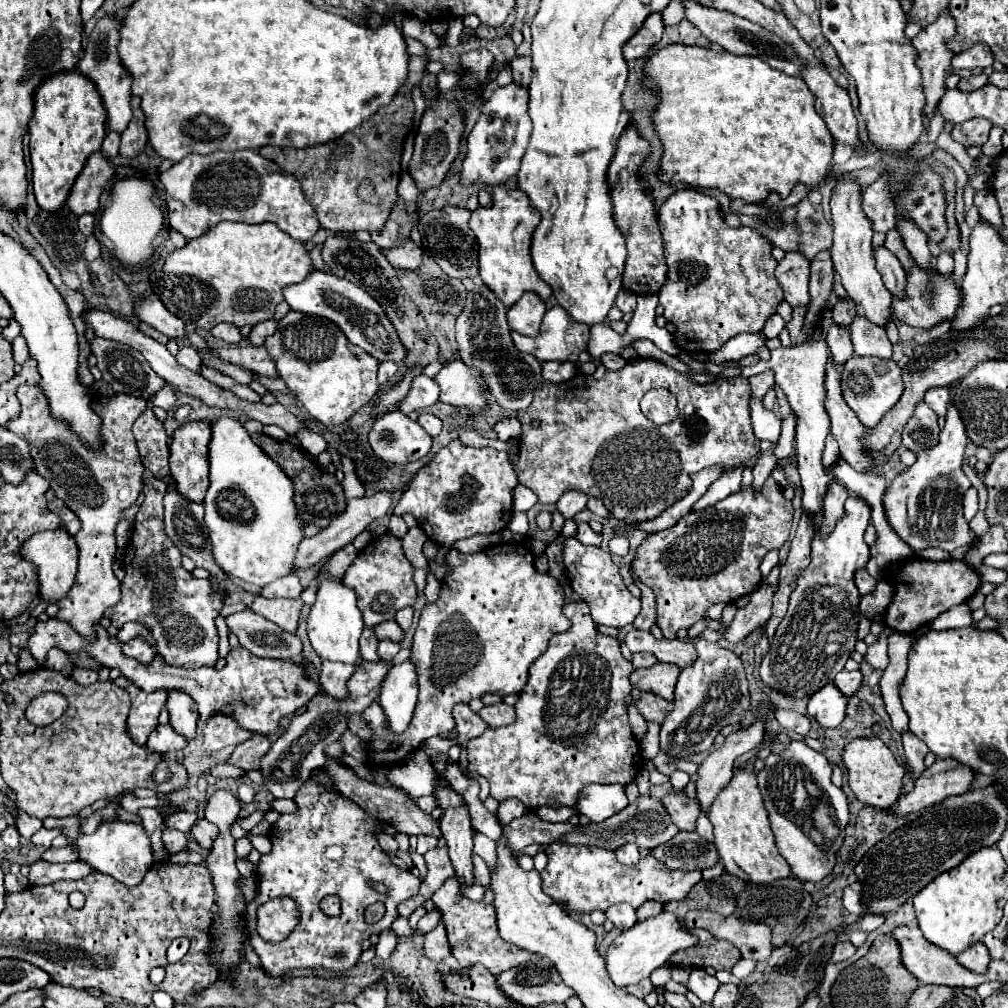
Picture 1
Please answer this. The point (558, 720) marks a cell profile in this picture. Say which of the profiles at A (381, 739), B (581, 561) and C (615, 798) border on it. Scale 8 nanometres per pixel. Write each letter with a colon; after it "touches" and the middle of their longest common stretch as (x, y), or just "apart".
A: touches (546, 646)
B: touches (590, 612)
C: touches (597, 783)

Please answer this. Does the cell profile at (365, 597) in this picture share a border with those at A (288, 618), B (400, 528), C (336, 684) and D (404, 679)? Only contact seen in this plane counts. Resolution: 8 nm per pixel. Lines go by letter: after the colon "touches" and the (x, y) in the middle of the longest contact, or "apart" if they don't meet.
A: apart
B: touches (393, 535)
C: apart
D: apart

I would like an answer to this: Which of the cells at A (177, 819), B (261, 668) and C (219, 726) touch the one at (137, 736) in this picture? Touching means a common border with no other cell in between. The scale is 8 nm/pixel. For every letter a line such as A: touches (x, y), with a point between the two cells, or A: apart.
A: apart
B: touches (146, 691)
C: apart

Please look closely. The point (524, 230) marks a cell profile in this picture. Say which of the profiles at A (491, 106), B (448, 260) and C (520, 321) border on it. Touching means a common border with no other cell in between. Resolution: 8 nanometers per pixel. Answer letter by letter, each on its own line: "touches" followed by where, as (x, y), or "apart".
A: touches (495, 185)
B: touches (476, 240)
C: touches (523, 293)

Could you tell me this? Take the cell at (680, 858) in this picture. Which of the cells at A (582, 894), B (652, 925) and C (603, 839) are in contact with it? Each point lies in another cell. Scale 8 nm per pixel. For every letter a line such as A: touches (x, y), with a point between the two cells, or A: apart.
A: touches (671, 868)
B: apart
C: touches (665, 842)

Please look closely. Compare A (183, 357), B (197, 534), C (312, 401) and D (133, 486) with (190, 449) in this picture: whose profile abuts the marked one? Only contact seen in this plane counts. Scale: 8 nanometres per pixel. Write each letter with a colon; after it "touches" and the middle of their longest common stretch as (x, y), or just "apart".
A: apart
B: touches (182, 495)
C: apart
D: apart

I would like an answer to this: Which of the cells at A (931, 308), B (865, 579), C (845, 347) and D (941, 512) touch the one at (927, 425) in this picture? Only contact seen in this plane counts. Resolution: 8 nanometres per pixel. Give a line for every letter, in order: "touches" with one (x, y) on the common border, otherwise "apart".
A: apart
B: apart
C: apart
D: touches (931, 446)

